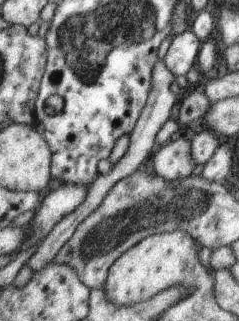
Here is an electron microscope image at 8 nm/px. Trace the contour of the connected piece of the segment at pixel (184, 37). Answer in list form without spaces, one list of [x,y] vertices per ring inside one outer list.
[[[189,27],[181,33],[173,37],[172,42],[164,57],[166,67],[177,75],[185,75],[192,69],[197,67],[198,52],[201,48],[201,41]]]

